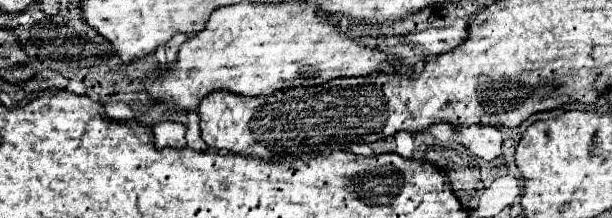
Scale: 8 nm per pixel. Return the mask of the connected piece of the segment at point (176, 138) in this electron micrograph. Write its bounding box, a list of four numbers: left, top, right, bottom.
[151,123,187,149]

